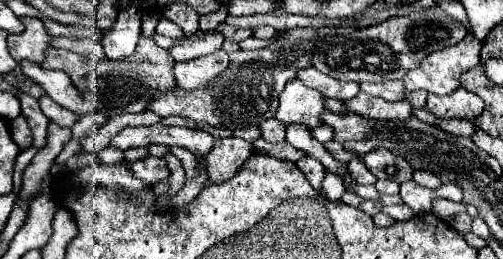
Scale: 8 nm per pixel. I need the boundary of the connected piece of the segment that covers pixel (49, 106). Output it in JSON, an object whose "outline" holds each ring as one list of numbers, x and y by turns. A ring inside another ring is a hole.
{"outline":[[47,95,39,99,39,105,41,105,41,111,45,113,45,117,47,117,51,123,59,125,59,127,73,127,75,121,79,119,75,113,63,109,61,105,57,105,57,103,55,103,51,97,47,97]]}

